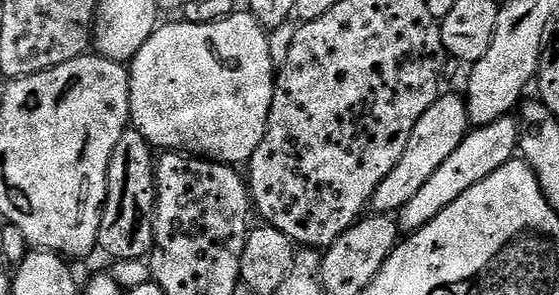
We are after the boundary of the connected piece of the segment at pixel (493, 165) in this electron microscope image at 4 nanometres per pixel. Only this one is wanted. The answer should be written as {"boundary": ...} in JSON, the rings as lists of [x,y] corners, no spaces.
{"boundary":[[[512,115],[499,118],[490,124],[474,127],[445,159],[443,166],[439,166],[439,170],[435,170],[435,174],[431,174],[431,178],[423,182],[422,188],[411,197],[411,202],[407,202],[407,206],[403,206],[400,212],[396,213],[398,229],[402,233],[412,234],[427,226],[427,222],[431,222],[431,218],[447,210],[447,206],[451,206],[455,198],[471,190],[471,186],[483,182],[483,178],[495,174],[495,170],[502,168],[508,160],[514,159],[519,152],[520,138],[520,123]]]}

